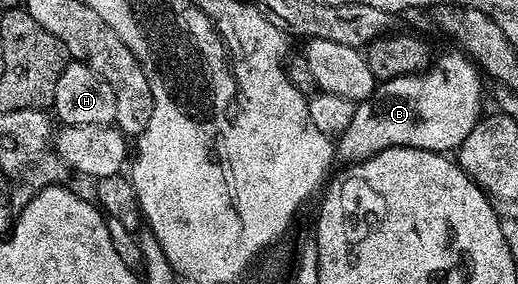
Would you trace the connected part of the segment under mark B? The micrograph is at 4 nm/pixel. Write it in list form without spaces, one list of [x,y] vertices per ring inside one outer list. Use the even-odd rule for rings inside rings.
[[[452,48],[449,54],[435,59],[431,68],[419,74],[404,74],[400,78],[392,78],[388,82],[380,82],[376,91],[365,102],[356,103],[354,120],[350,120],[350,128],[335,139],[334,154],[341,163],[361,162],[386,148],[405,146],[406,148],[422,148],[430,152],[459,151],[462,140],[470,136],[474,124],[480,121],[480,78],[481,71],[467,54]]]

